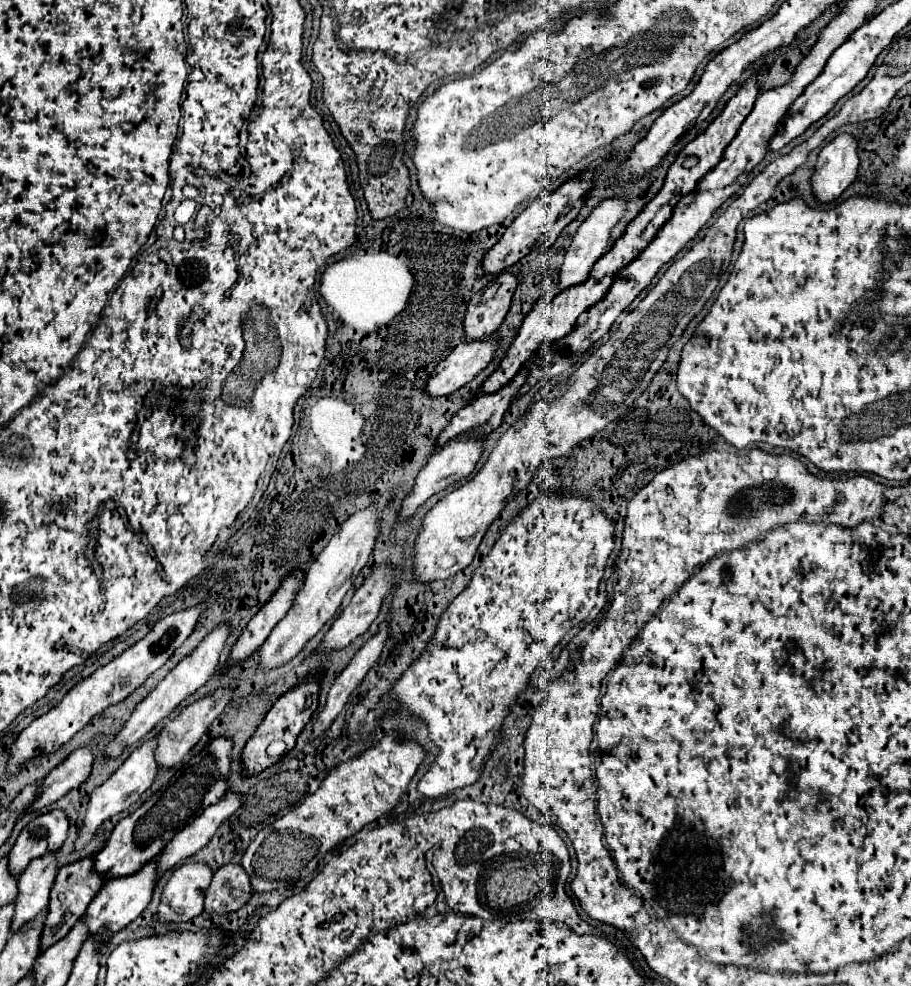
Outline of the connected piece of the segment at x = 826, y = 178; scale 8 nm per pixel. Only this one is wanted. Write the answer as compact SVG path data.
M842 133L820 149L816 169L810 177L812 197L816 201L832 203L856 179L860 163L856 147L856 139Z

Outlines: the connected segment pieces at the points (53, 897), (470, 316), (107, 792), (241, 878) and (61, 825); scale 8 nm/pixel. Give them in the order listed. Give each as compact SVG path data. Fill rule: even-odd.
M88 857L88 859L82 859L82 861L76 861L72 865L66 865L58 871L56 875L56 881L52 885L52 891L50 891L50 903L48 903L48 915L46 915L46 921L44 921L44 929L42 929L42 935L40 935L40 951L48 949L50 945L54 945L56 941L60 941L62 937L66 937L66 933L74 927L74 923L82 917L82 913L86 911L86 905L94 899L94 893L98 893L98 889L102 887L102 875L98 875L94 869L94 859Z
M504 271L490 285L496 285L496 293L490 301L482 303L482 293L478 293L472 297L472 301L466 307L464 341L480 341L498 331L500 323L504 321L510 309L512 295L518 285L518 277L514 273ZM502 285L506 289L502 289Z
M150 739L150 741L142 743L138 749L134 749L134 751L130 753L130 757L122 763L122 767L120 767L106 783L102 783L100 787L96 787L96 789L92 791L90 801L88 801L86 815L84 815L84 819L82 819L82 827L80 827L80 831L78 831L78 839L74 841L74 851L82 851L82 849L92 841L92 837L96 835L96 831L100 829L100 825L102 825L106 819L110 819L110 817L126 811L126 809L128 809L130 805L134 805L134 803L140 799L140 795L154 783L154 775L156 775L156 769L158 769L156 763L154 763L154 747L156 747L156 739Z
M224 865L212 877L210 887L206 889L204 897L204 911L206 913L232 913L238 911L250 899L250 877L240 865Z
M62 811L38 815L18 835L12 851L8 853L8 869L12 875L22 873L32 859L58 851L68 835L68 819Z

